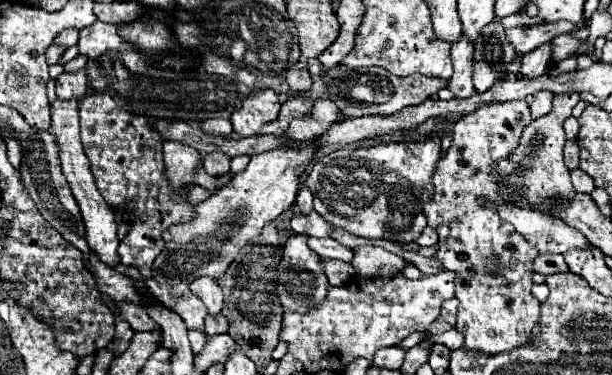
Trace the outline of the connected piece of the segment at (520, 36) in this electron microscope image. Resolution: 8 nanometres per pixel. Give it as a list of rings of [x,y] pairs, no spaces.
[[[556,21],[546,25],[532,25],[532,27],[514,27],[508,29],[508,39],[512,41],[518,53],[530,53],[532,49],[540,47],[544,41],[552,41],[556,35],[578,31],[578,27],[570,21]]]

